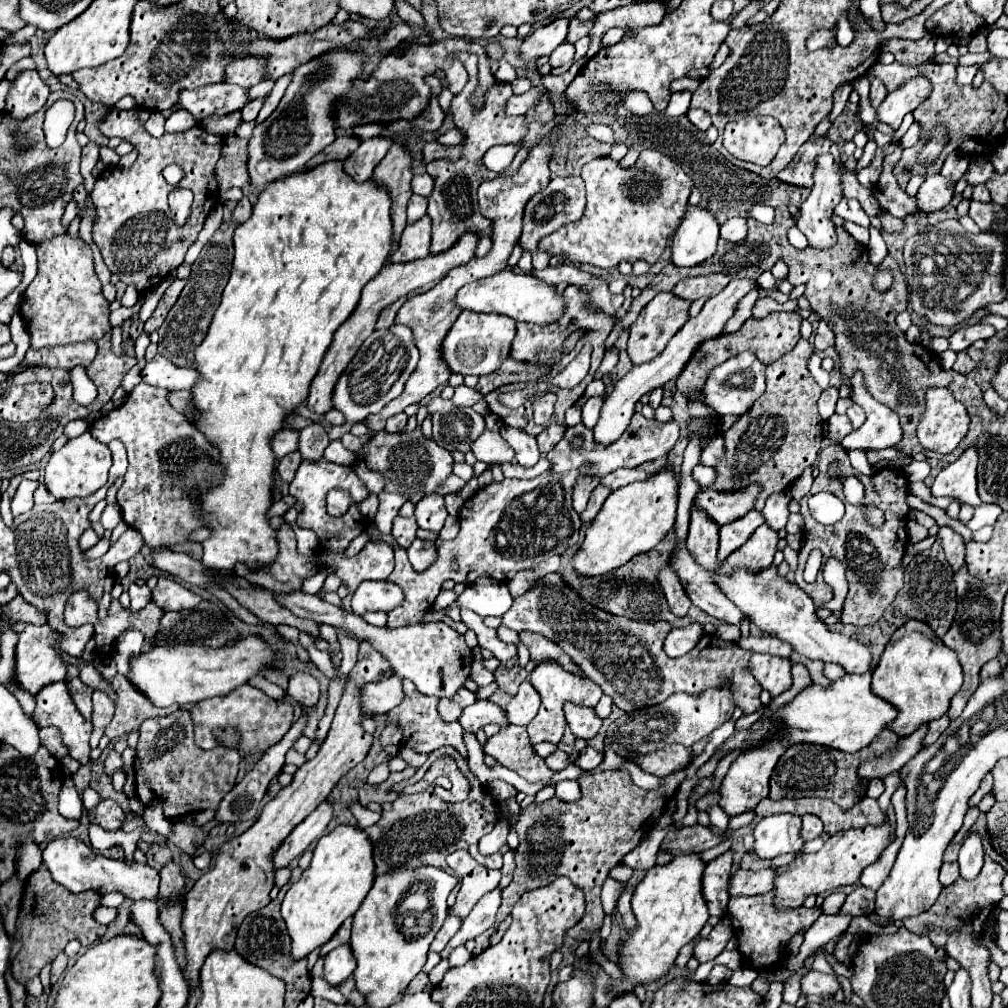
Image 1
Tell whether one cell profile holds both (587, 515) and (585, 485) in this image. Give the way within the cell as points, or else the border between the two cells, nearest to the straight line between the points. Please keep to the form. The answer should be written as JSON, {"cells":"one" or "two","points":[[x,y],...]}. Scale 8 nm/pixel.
{"cells":"two","points":[[580,514],[583,513],[583,511],[585,511],[589,497],[593,492],[593,489],[596,489],[600,484]]}

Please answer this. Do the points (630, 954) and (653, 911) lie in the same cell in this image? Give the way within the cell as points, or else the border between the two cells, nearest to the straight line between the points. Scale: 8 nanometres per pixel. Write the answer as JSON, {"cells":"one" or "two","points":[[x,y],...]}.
{"cells":"one","points":[[643,933]]}

